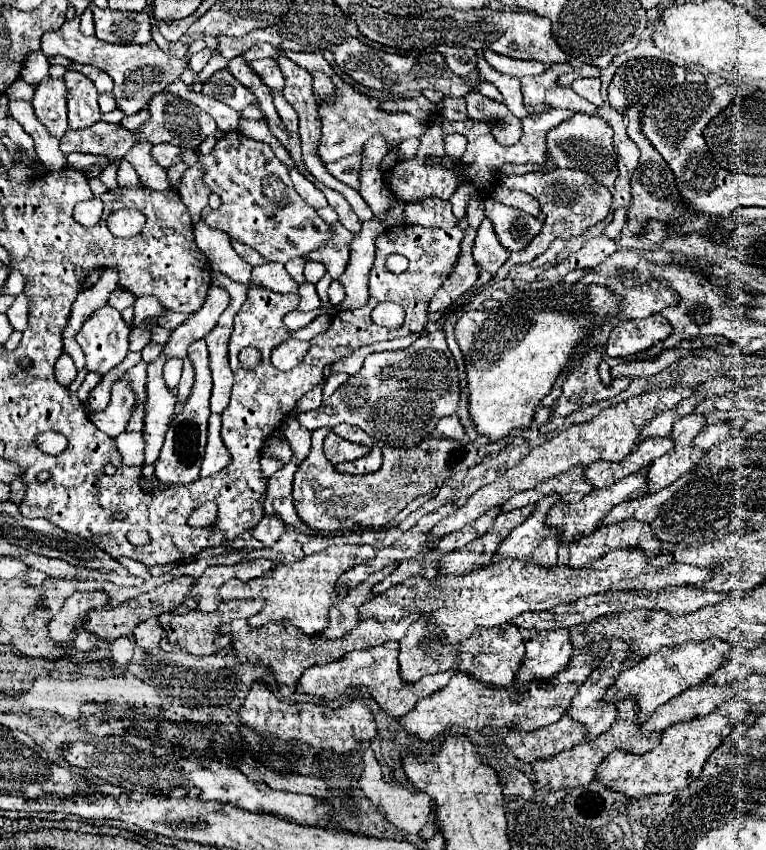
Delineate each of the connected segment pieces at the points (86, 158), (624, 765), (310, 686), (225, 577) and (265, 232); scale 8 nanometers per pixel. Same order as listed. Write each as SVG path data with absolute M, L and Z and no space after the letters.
M70 153L66 159L68 159L69 168L80 171L86 171L86 169L88 169L90 165L94 165L94 163L102 163L102 165L112 163L110 159L94 159L94 155L82 153Z
M732 699L728 703L724 703L722 707L714 709L710 715L706 717L698 717L698 719L692 719L690 723L678 723L678 727L672 727L670 731L666 731L666 735L662 735L662 741L656 749L648 751L646 755L626 755L624 751L614 751L610 753L598 767L596 767L596 779L606 785L608 789L616 791L616 793L622 793L624 797L628 799L640 799L640 797L646 797L646 795L666 795L666 793L672 793L672 791L678 791L678 789L684 789L688 787L694 779L700 777L702 773L702 767L706 763L706 759L712 755L712 751L716 747L722 745L724 737L730 735L730 731L738 725L738 723L744 723L748 717L748 707L744 701L740 699Z
M390 641L382 647L374 647L374 651L346 653L338 663L308 667L302 673L302 677L298 679L296 693L314 695L314 697L322 697L322 699L328 699L328 701L338 699L342 695L348 697L348 695L354 695L354 693L366 693L386 711L386 715L402 717L402 715L406 715L414 709L418 699L436 693L440 687L446 687L450 677L456 675L456 671L446 671L442 675L426 675L424 679L420 679L414 685L402 683L400 673L398 673L398 651L400 651L398 643Z
M237 564L234 566L212 566L206 569L194 584L190 596L197 602L197 609L212 613L217 610L220 600L216 597L218 589L234 577Z
M226 133L224 137L218 139L218 143L210 155L182 151L182 161L188 165L202 163L206 169L206 175L204 175L206 185L212 189L212 193L216 193L222 199L222 207L212 211L204 219L204 223L212 229L220 229L220 231L228 233L232 241L240 241L240 243L256 249L262 257L266 257L266 261L286 263L294 257L300 257L300 255L306 255L306 253L318 249L330 237L330 225L324 223L318 217L318 213L304 199L298 199L298 193L294 191L294 185L290 181L286 165L278 163L278 159L274 157L272 149L266 143L246 139L240 133Z

